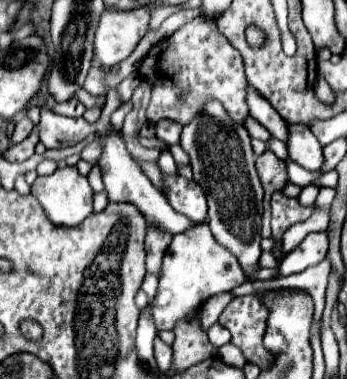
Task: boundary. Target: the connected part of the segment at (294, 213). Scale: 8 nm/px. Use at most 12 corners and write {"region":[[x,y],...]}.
{"region":[[277,191],[271,199],[273,237],[283,233],[313,213],[299,199]]}

